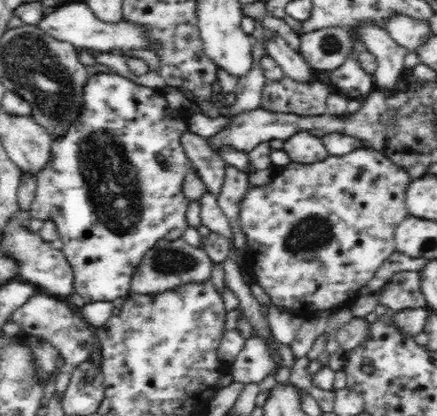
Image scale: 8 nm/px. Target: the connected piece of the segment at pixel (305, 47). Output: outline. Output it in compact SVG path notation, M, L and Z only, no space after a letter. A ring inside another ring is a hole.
M326 27L309 31L299 36L301 55L310 68L322 71L334 71L354 48L353 39L346 27Z

